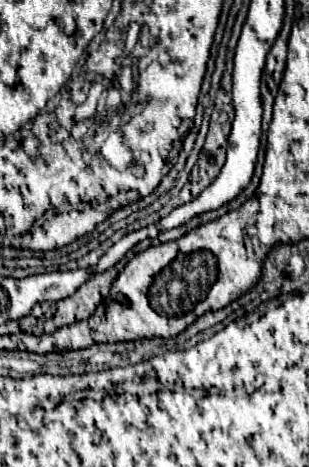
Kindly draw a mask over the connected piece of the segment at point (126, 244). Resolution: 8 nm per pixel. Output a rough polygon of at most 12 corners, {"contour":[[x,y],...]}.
{"contour":[[152,227],[124,235],[100,257],[96,273],[114,267],[136,243],[154,237]]}

